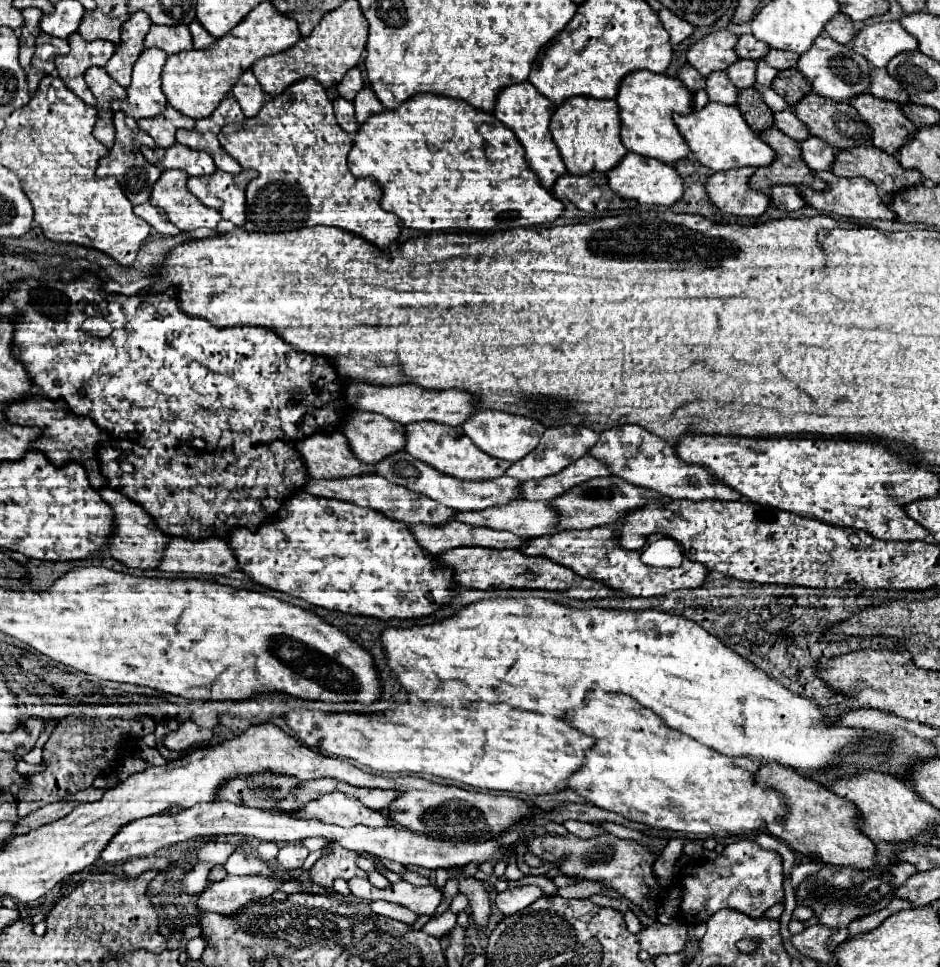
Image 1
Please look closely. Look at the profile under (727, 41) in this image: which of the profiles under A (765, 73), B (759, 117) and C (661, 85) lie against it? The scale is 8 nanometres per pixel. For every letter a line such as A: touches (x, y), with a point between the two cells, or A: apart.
A: apart
B: apart
C: apart

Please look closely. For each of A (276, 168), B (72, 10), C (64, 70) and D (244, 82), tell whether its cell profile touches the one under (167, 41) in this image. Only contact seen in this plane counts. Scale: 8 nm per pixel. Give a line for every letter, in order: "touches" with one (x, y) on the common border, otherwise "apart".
A: apart
B: apart
C: apart
D: apart

